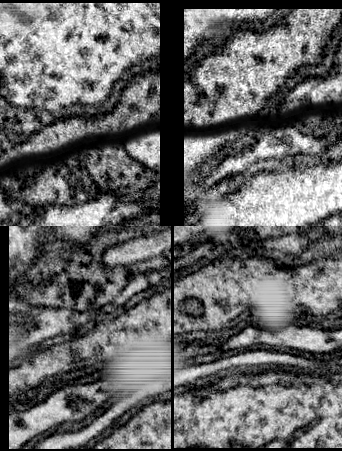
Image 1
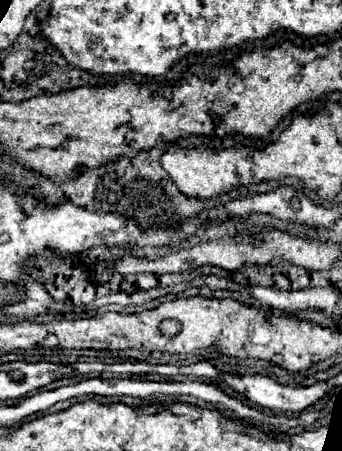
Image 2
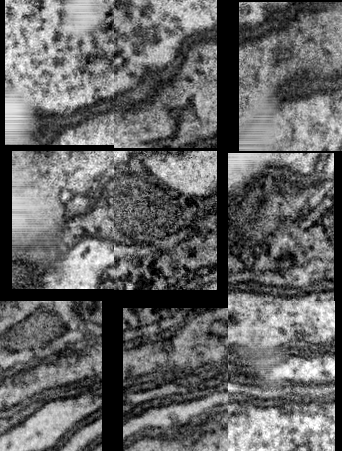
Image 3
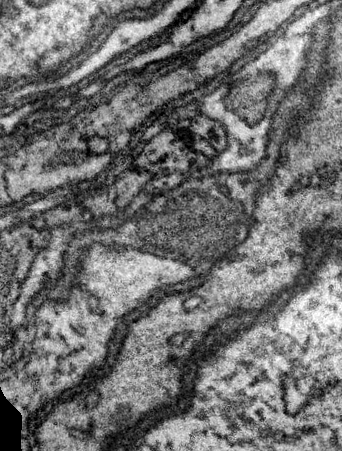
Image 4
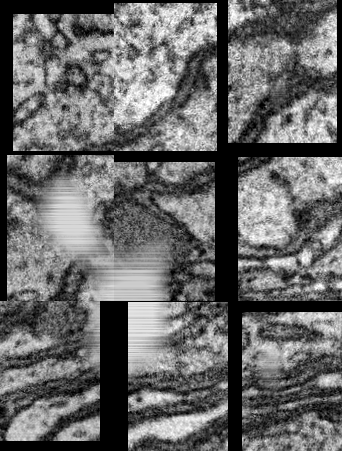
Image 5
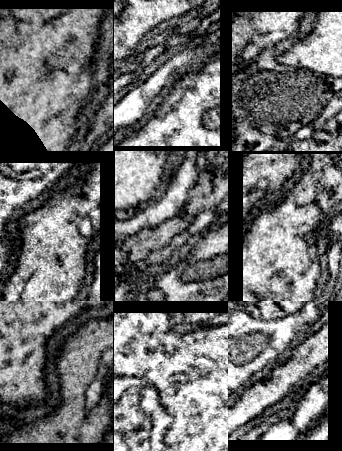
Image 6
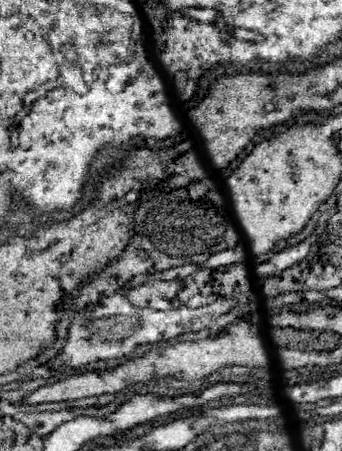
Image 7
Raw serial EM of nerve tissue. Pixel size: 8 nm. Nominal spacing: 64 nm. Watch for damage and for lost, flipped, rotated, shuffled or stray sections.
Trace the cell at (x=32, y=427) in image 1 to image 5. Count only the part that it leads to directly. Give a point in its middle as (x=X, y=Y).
(x=34, y=424)

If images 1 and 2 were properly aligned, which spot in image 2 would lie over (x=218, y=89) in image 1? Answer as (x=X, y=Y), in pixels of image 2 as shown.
(x=250, y=78)

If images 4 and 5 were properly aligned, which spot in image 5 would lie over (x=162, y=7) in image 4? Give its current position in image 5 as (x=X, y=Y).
(x=135, y=436)

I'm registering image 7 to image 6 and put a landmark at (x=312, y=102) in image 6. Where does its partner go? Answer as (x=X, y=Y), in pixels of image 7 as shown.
(x=201, y=243)

